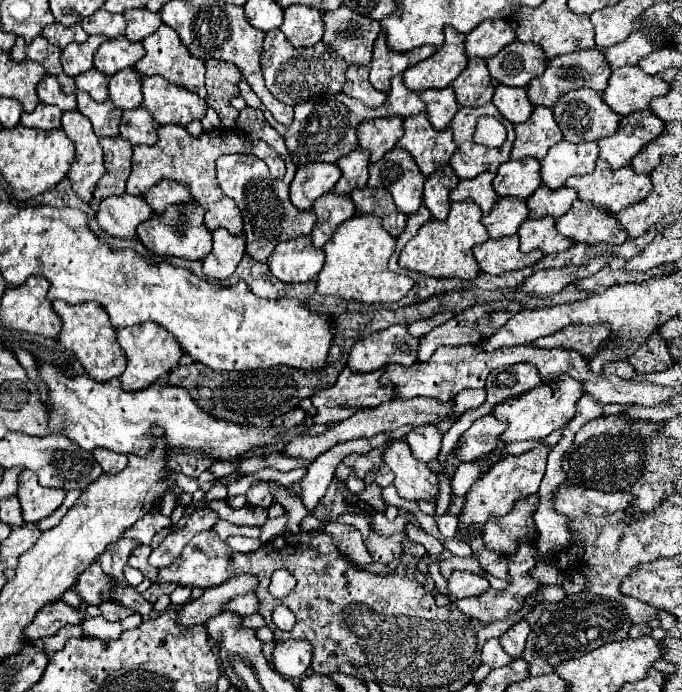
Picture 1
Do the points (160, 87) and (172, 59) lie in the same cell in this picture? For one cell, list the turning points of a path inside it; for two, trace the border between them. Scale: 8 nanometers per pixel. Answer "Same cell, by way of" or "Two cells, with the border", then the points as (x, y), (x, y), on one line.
Two cells, with the border (143, 77), (161, 76), (171, 83), (187, 88), (190, 92), (195, 92), (200, 98), (205, 99)

